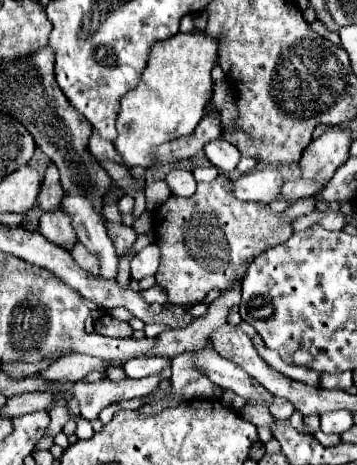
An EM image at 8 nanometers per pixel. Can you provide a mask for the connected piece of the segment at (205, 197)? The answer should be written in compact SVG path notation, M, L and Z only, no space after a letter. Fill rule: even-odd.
M218 174L212 182L200 182L190 198L170 196L152 218L156 244L160 246L160 268L156 272L156 282L166 292L170 304L196 304L202 302L210 290L230 290L236 282L242 282L250 262L256 256L280 242L286 242L294 232L292 222L284 222L284 214L274 212L270 204L238 200L232 194L232 180L224 174Z

